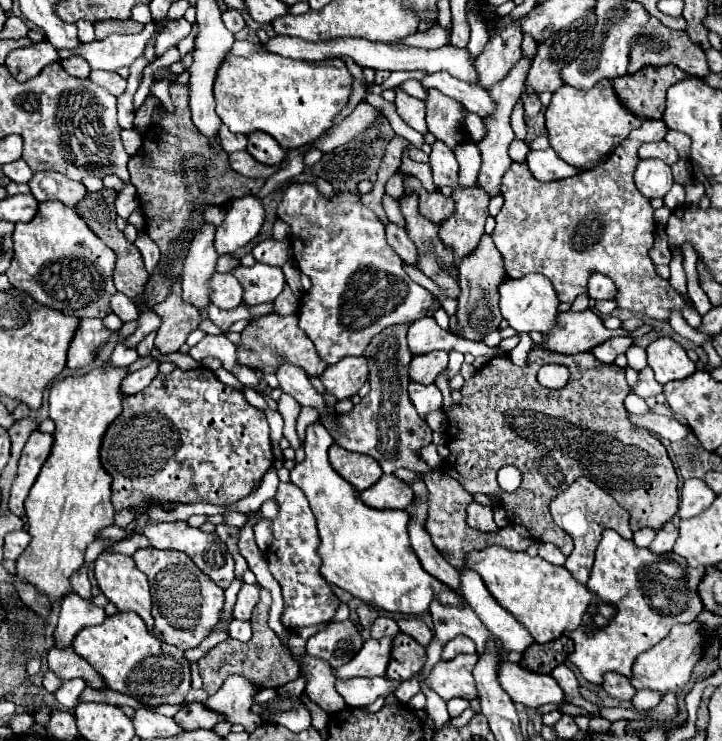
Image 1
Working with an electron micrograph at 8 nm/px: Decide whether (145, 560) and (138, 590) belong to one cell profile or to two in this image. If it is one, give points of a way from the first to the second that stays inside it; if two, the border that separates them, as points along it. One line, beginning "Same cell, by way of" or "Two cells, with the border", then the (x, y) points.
Two cells, with the border (132, 557), (136, 563), (136, 568), (146, 575), (149, 584), (153, 604), (151, 611), (154, 617), (153, 631), (155, 633)

